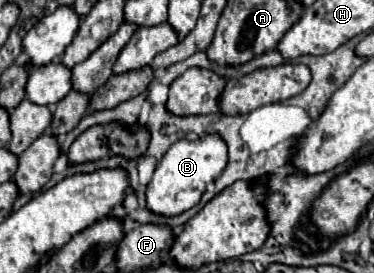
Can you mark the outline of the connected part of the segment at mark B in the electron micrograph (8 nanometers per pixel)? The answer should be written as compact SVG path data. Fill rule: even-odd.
M204 135L196 141L180 139L176 141L160 159L152 181L148 183L146 199L148 199L148 209L158 213L158 215L180 215L188 211L190 207L198 205L202 193L206 191L206 185L212 183L226 167L226 143L220 135Z

